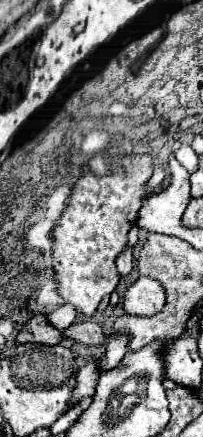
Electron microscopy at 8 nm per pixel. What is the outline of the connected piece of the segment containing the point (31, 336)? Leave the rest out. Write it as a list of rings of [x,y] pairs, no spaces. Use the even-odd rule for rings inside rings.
[[[37,313],[33,315],[23,329],[17,333],[17,343],[41,343],[41,345],[59,345],[63,341],[63,335],[51,327],[45,319],[45,315]]]

